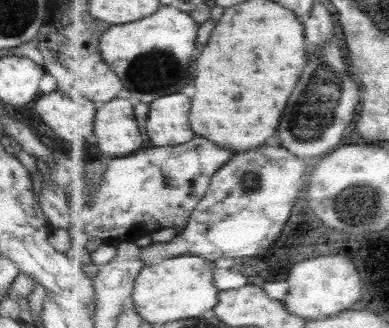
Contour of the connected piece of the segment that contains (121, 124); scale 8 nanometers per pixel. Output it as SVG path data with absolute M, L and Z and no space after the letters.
M118 97L100 104L92 143L94 154L106 159L121 158L147 146L148 136L140 127L130 99Z

